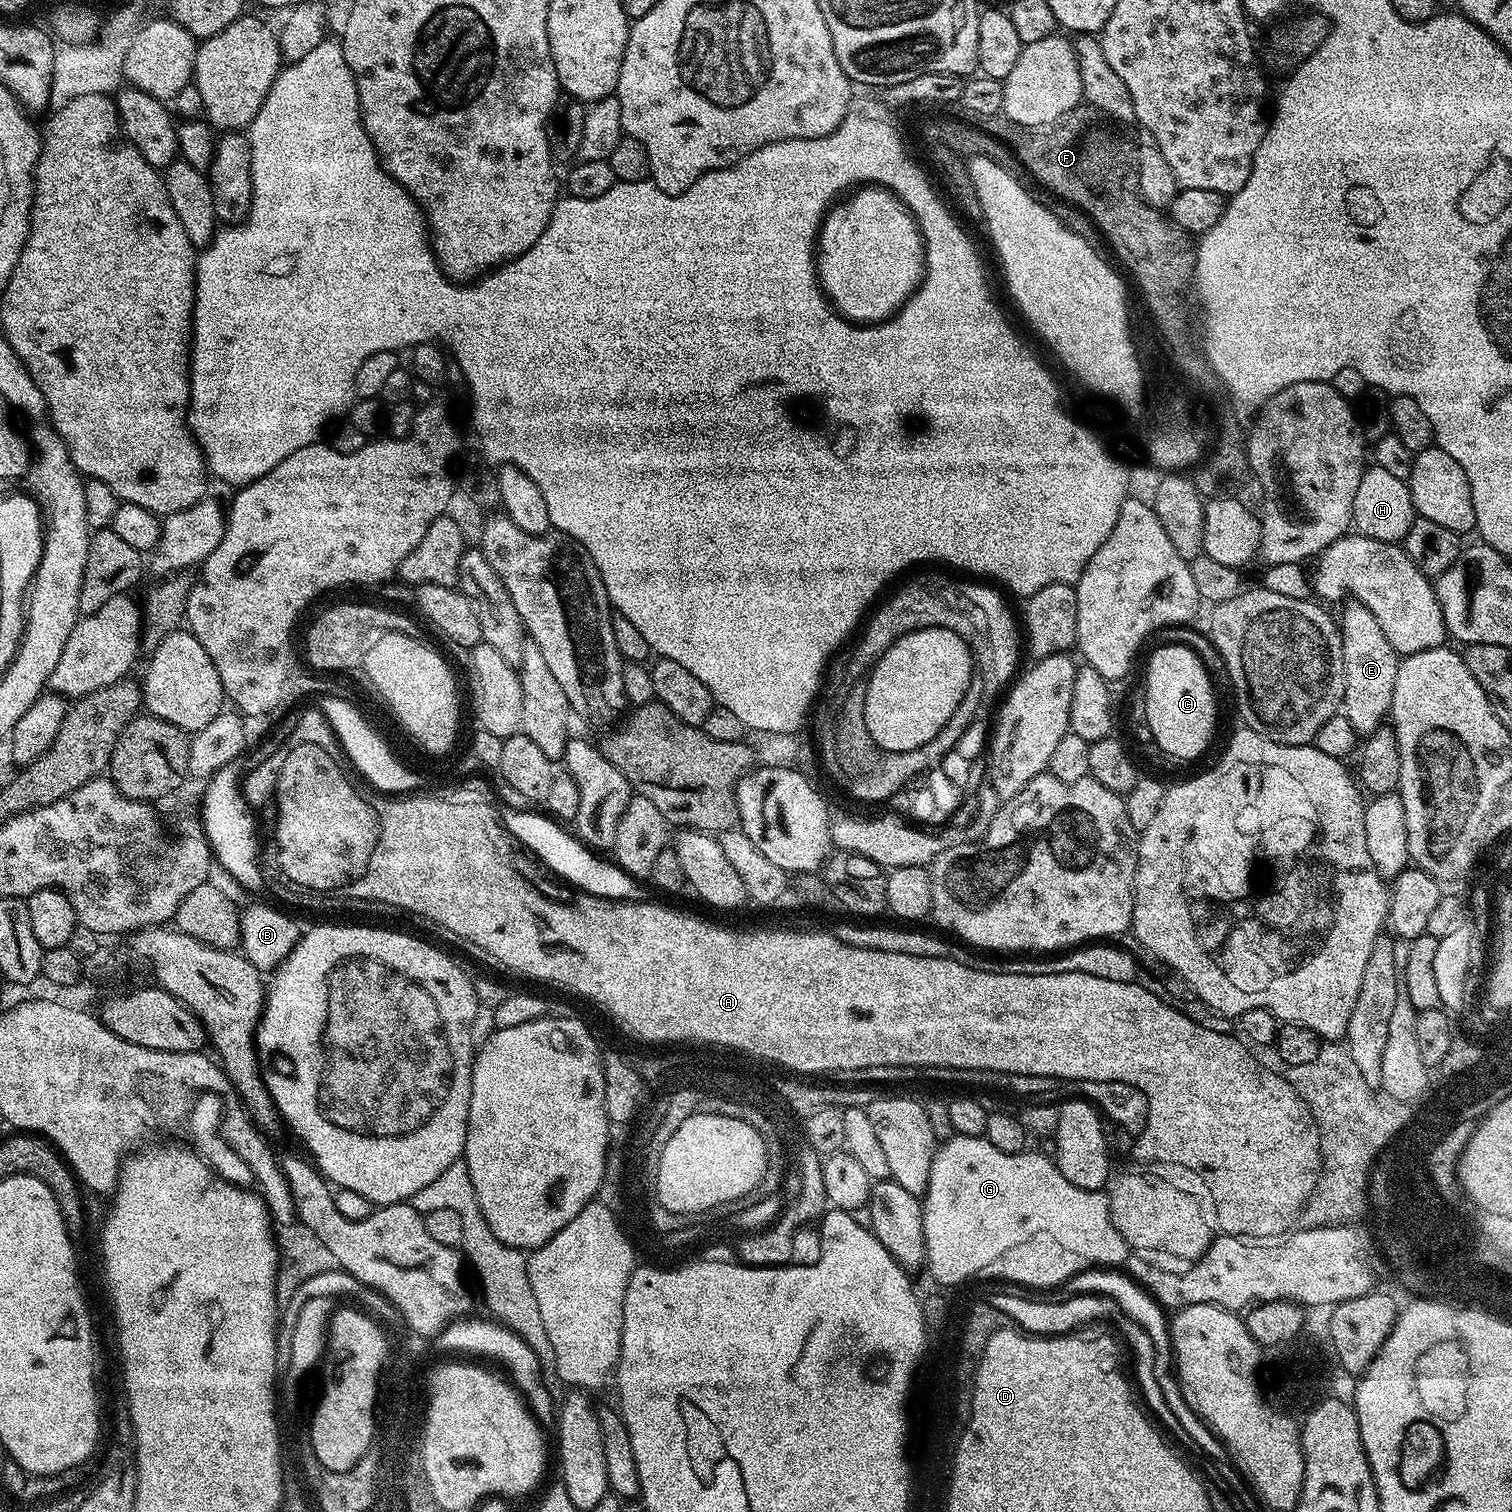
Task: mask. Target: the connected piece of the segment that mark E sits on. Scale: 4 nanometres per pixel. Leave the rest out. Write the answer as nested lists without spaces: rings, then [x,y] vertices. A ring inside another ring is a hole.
[[[1355,602],[1343,605],[1344,613],[1338,616],[1342,638],[1342,662],[1344,663],[1344,702],[1342,714],[1350,718],[1357,737],[1368,738],[1385,723],[1392,711],[1394,678],[1398,678],[1401,657],[1390,646],[1390,638],[1382,634],[1378,618]],[[1345,607],[1345,608],[1344,608]]]

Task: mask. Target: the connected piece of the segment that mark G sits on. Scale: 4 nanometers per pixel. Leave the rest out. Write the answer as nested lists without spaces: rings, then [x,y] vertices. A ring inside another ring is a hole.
[[[957,1136],[943,1141],[936,1149],[936,1157],[932,1159],[930,1166],[930,1182],[928,1190],[922,1197],[924,1205],[924,1235],[928,1237],[928,1246],[931,1248],[932,1268],[940,1280],[960,1280],[963,1276],[970,1276],[974,1272],[982,1274],[1004,1274],[1010,1276],[1010,1281],[1017,1286],[1030,1286],[1035,1290],[1053,1289],[1063,1285],[1069,1278],[1080,1272],[1097,1266],[1120,1266],[1128,1259],[1130,1247],[1122,1234],[1115,1228],[1111,1220],[1111,1206],[1109,1197],[1103,1191],[1091,1192],[1074,1186],[1074,1182],[1066,1182],[1058,1170],[1055,1159],[1051,1155],[1043,1156],[1040,1152],[1025,1150],[1006,1154],[998,1150],[998,1146],[990,1146],[990,1142],[983,1136]]]

